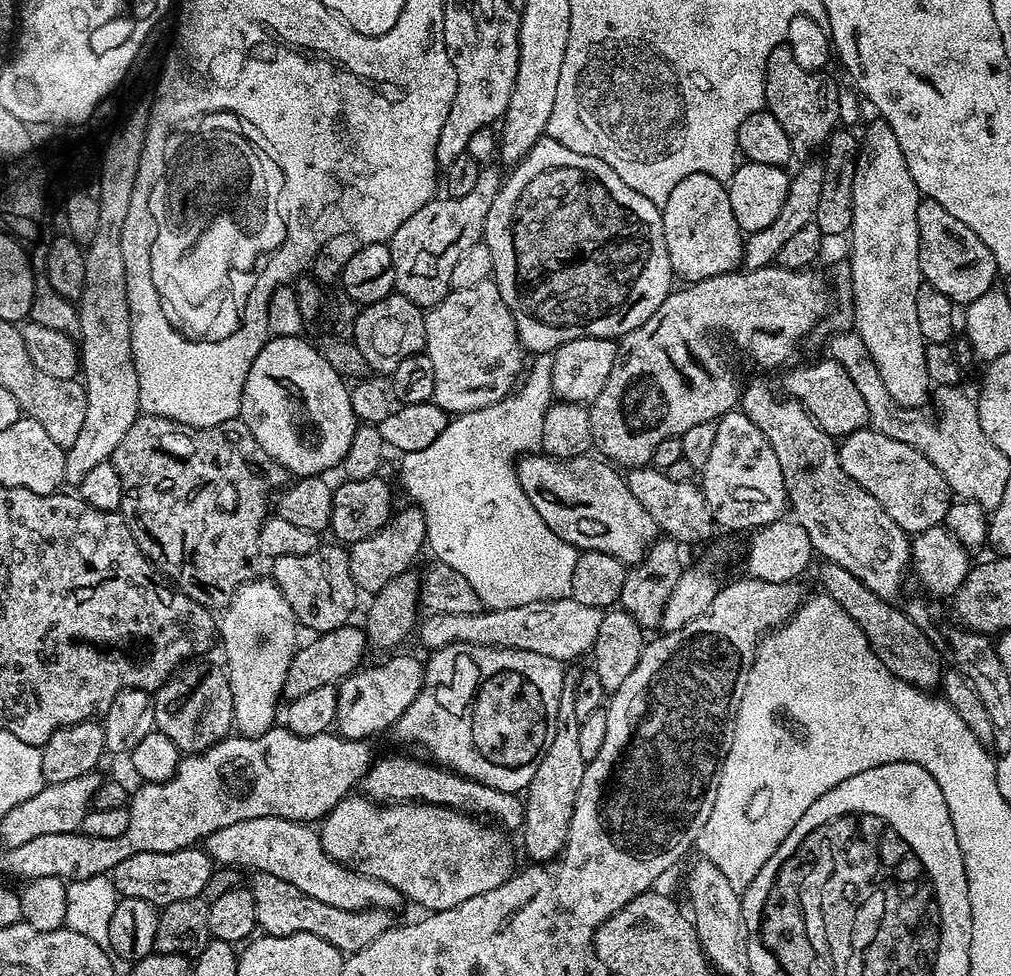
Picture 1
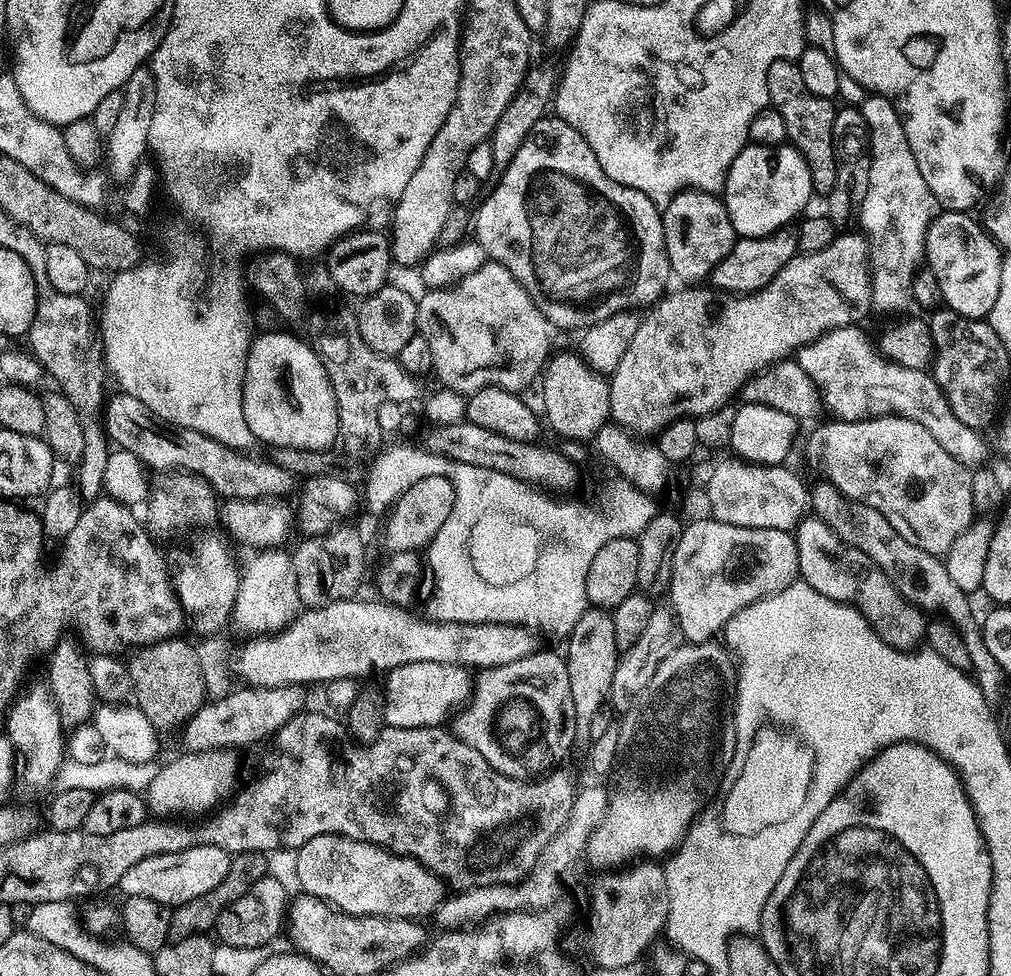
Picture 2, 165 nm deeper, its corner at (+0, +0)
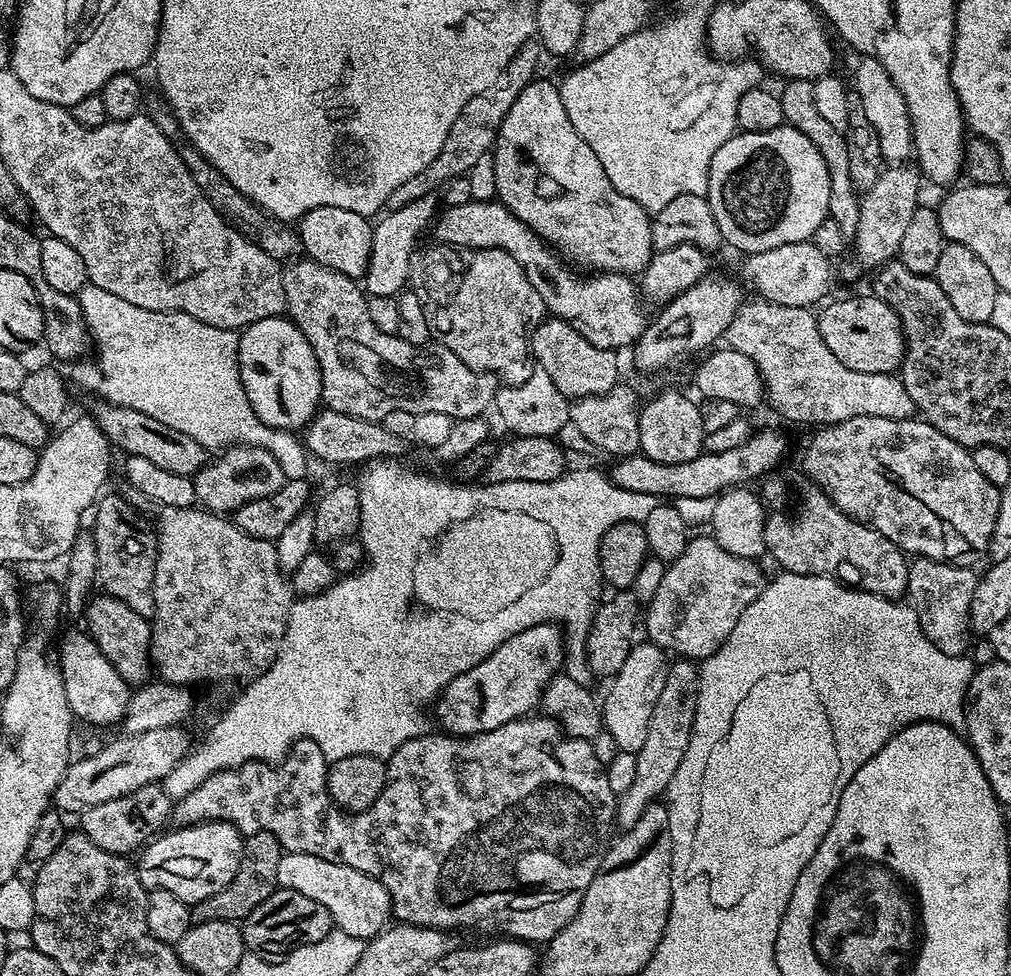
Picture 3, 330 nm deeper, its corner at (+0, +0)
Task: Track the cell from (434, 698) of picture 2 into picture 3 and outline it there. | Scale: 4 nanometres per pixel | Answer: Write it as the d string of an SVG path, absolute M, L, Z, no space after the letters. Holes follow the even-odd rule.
M553 623L535 624L514 638L501 641L484 661L453 678L434 704L441 729L456 738L470 738L531 713L531 708L541 703L545 686L561 671L563 634Z

